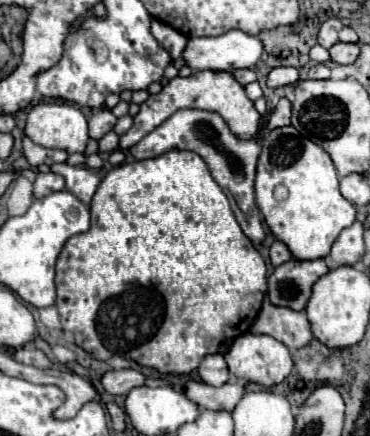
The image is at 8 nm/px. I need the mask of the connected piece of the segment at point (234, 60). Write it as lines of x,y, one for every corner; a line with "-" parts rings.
230,30
220,36
190,38
182,58
192,70
238,70
252,68
260,60
262,42
242,30

